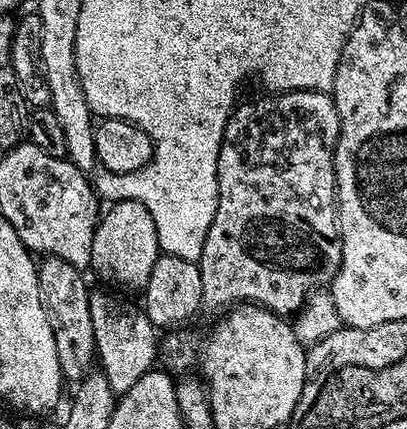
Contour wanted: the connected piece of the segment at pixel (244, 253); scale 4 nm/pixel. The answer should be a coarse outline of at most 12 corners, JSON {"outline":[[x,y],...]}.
{"outline":[[331,93],[224,129],[203,305],[295,315],[342,260]]}

